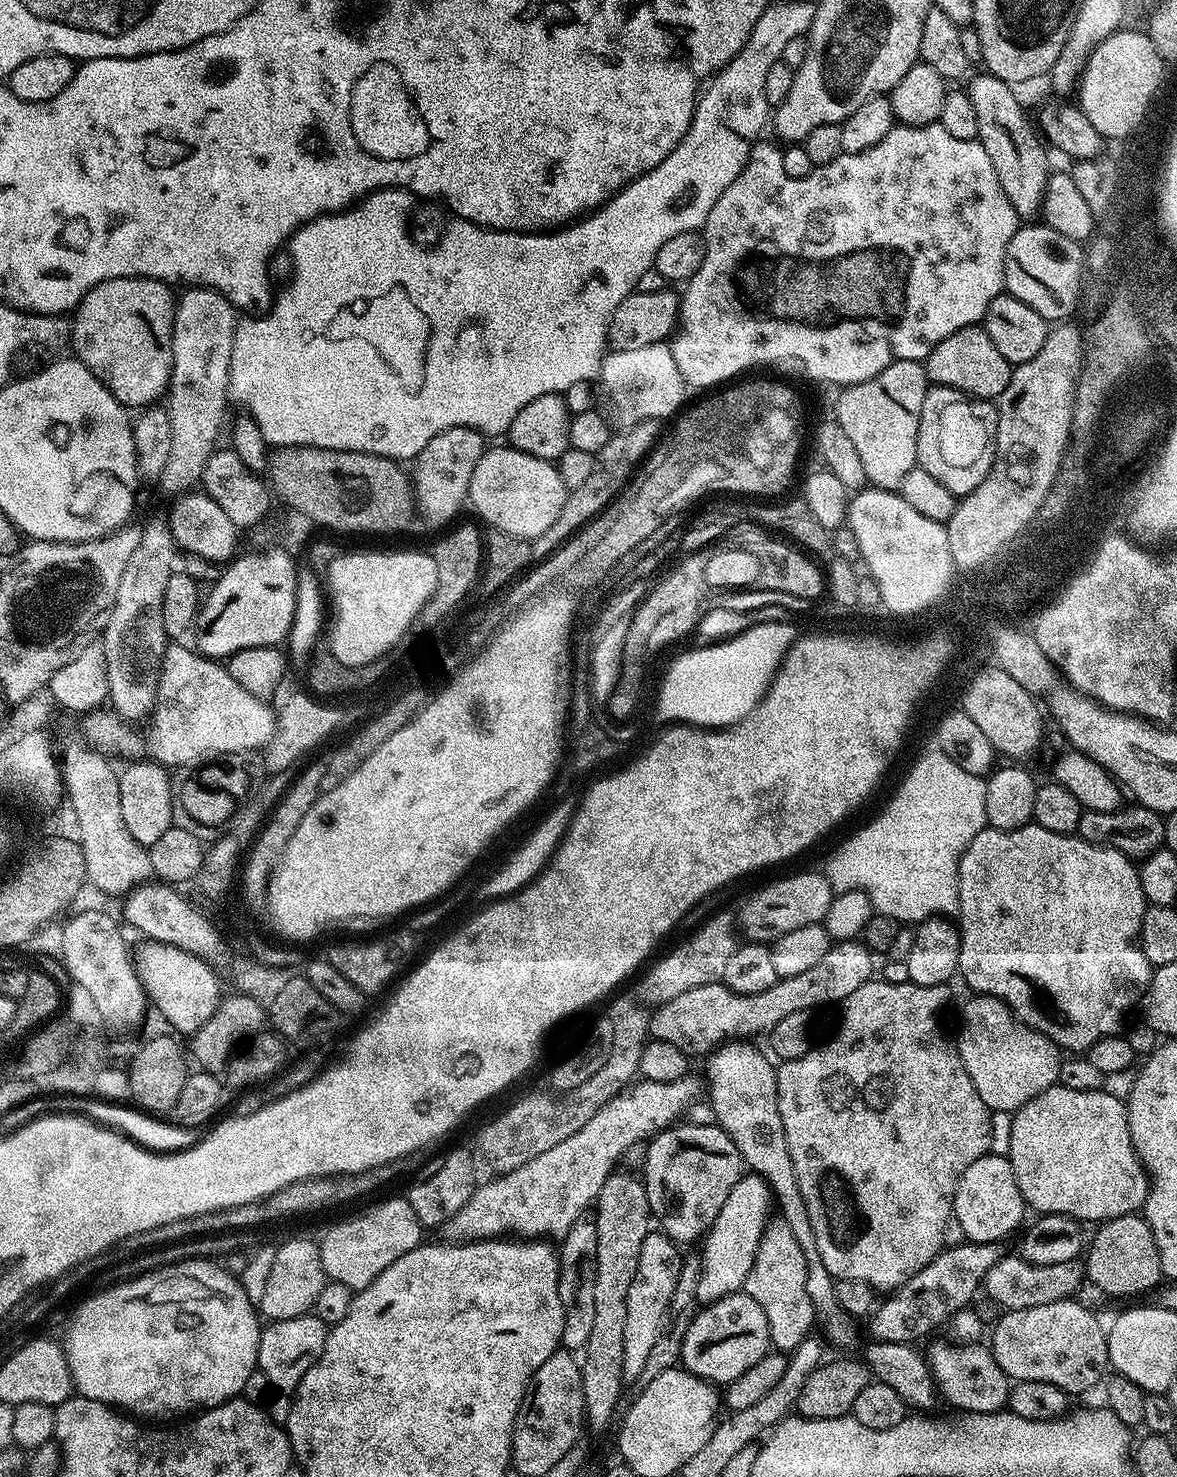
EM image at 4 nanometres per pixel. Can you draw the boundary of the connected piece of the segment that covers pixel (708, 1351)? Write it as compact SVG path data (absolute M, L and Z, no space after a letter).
M744 1291L731 1292L729 1296L701 1307L692 1317L681 1346L680 1360L687 1371L713 1386L726 1386L734 1378L746 1374L758 1358L770 1350L768 1323L762 1306Z

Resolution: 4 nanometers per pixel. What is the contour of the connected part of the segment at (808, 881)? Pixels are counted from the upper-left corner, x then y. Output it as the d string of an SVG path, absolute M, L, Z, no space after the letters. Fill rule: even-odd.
M796 872L785 880L776 880L760 888L744 904L744 928L752 938L775 938L798 926L823 924L832 905L833 890L827 875L820 872Z

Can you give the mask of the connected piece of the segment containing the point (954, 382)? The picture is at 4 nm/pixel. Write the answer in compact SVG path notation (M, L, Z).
M969 326L950 334L950 338L942 338L926 361L928 378L933 385L953 388L977 400L999 398L1010 382L1012 370L1013 365L998 354L994 342L990 342L990 334L980 326Z

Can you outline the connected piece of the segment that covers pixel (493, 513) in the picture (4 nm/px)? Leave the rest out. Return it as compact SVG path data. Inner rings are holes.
M511 446L503 447L489 447L478 466L474 466L467 503L470 508L472 504L473 510L489 524L489 529L531 542L554 526L554 518L562 514L570 489L562 482L553 461L531 456Z

